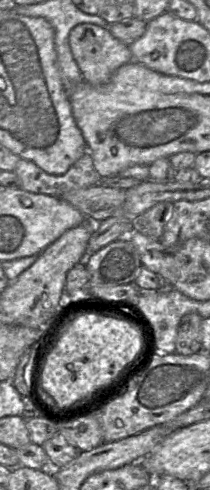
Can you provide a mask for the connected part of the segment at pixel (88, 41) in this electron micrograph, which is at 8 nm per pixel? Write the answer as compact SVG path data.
M81 23L72 28L69 45L83 81L95 86L108 83L119 67L133 60L129 46L113 37L109 29L92 23Z

